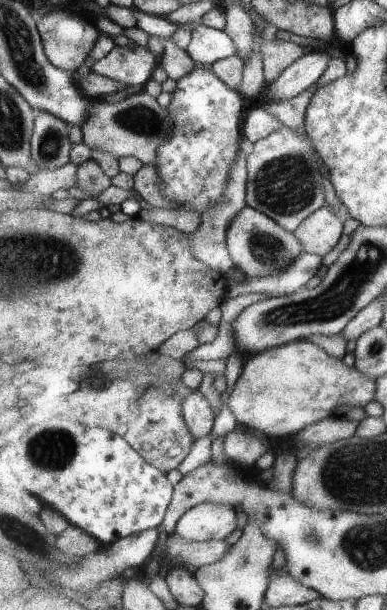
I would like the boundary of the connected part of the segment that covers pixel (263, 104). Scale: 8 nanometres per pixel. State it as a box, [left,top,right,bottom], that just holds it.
[254,85,317,129]

